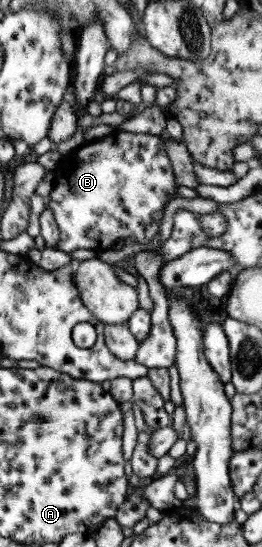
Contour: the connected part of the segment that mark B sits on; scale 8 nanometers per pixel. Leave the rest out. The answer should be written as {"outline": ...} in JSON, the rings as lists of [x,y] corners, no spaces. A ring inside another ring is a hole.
{"outline":[[[115,129],[102,139],[92,140],[92,143],[84,145],[84,159],[80,159],[78,155],[78,151],[71,150],[59,157],[53,168],[54,178],[46,205],[52,210],[59,229],[59,241],[55,249],[64,254],[73,249],[91,249],[101,253],[110,249],[114,242],[124,239],[133,239],[138,245],[148,245],[159,232],[164,203],[167,203],[169,197],[187,194],[174,183],[165,145],[158,136]]]}

